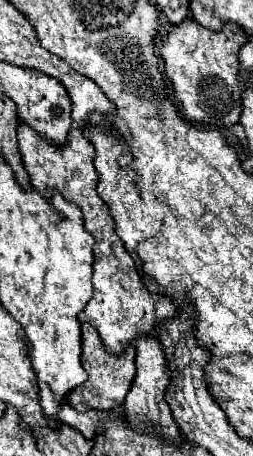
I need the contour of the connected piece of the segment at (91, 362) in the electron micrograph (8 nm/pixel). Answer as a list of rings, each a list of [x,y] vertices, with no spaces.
[[[83,323],[81,331],[83,331],[83,343],[87,343],[87,365],[85,365],[87,381],[67,395],[67,403],[77,411],[87,409],[107,411],[109,407],[115,407],[115,403],[121,405],[131,387],[131,381],[135,377],[135,347],[129,347],[129,351],[121,355],[121,359],[113,359],[113,355],[109,355],[109,351],[101,347],[101,337],[97,335],[97,331],[93,331],[91,323]]]

